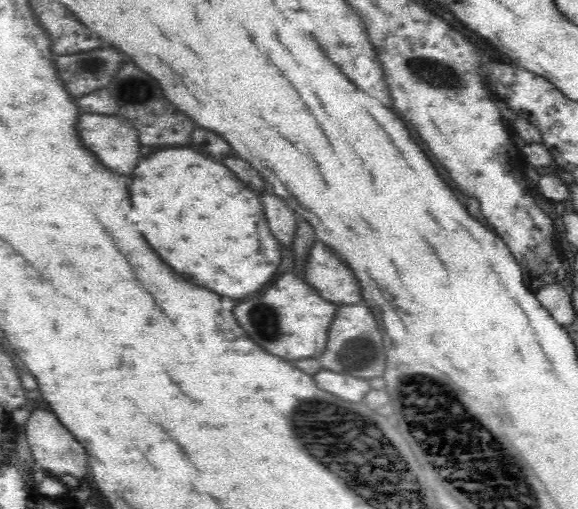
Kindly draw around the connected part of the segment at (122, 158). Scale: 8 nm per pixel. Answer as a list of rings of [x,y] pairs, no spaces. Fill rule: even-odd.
[[[82,113],[78,119],[78,135],[82,145],[92,151],[102,165],[106,165],[112,171],[118,171],[122,175],[130,175],[134,171],[134,165],[140,161],[140,143],[138,133],[132,129],[124,119],[116,115],[102,115],[100,113]],[[104,149],[118,149],[118,151],[104,151]]]

